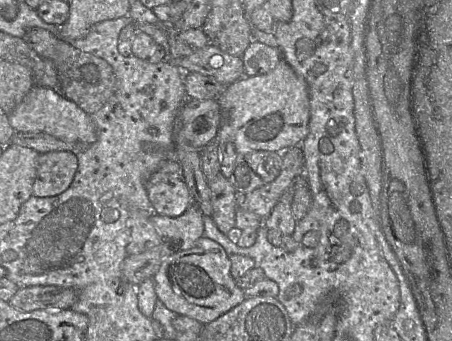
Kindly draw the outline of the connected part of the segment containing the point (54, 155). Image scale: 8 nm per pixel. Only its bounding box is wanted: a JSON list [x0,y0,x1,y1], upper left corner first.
[32,150,78,197]

